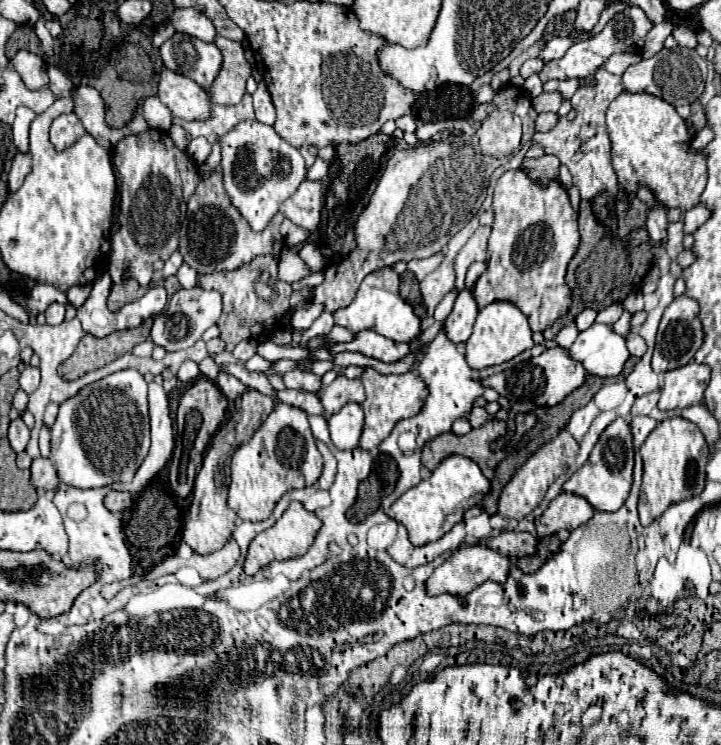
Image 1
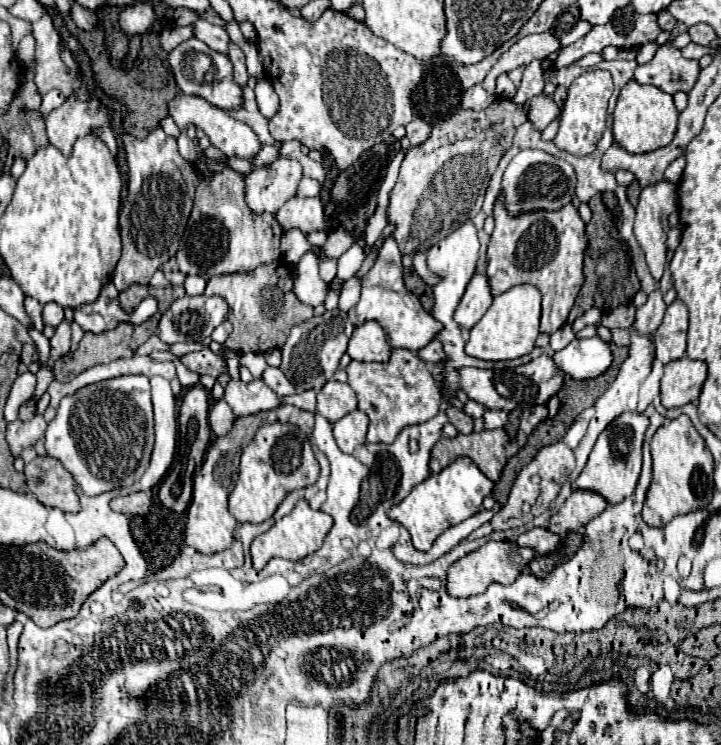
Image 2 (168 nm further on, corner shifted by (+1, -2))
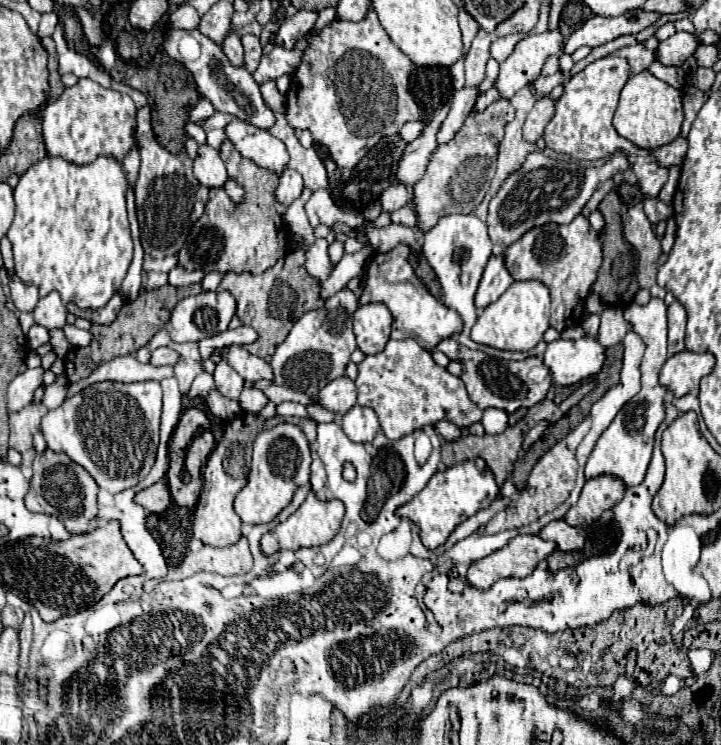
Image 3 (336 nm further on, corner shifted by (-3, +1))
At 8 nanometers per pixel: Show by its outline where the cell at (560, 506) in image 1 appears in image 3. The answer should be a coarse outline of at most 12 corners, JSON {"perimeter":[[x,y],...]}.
{"perimeter":[[610,475],[588,479],[564,521],[584,527],[624,497]]}

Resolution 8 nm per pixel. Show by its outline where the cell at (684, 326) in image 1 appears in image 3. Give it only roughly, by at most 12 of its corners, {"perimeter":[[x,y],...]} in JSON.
{"perimeter":[[668,307],[668,355],[684,351],[686,309]]}

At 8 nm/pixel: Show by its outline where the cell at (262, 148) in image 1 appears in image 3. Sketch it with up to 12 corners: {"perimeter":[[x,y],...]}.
{"perimeter":[[286,167],[274,197],[290,205],[302,193],[300,173]]}

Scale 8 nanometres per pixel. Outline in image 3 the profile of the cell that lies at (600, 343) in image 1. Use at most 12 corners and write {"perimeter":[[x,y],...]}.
{"perimeter":[[594,337],[548,343],[544,365],[558,385],[600,373],[606,349]]}

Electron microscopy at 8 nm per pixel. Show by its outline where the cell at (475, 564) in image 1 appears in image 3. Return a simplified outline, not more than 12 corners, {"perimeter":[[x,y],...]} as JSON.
{"perimeter":[[516,535],[474,561],[466,579],[484,591],[502,577],[528,577],[554,549],[538,535]]}

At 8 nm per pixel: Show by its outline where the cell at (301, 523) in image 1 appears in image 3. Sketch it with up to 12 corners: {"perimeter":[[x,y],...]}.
{"perimeter":[[312,491],[268,531],[264,555],[320,547],[340,529],[344,505]]}

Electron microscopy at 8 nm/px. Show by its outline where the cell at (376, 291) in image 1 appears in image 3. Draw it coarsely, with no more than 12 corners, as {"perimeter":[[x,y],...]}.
{"perimeter":[[410,247],[374,253],[360,305],[384,303],[392,339],[432,351],[462,319],[408,263]]}

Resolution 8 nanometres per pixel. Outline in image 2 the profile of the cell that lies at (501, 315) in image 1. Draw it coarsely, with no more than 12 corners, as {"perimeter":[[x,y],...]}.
{"perimeter":[[538,288],[496,296],[470,330],[482,360],[530,354],[540,334]]}

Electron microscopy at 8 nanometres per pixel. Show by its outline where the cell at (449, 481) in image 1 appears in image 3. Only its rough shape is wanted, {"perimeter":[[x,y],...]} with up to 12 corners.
{"perimeter":[[482,457],[436,471],[396,513],[436,549],[498,485]]}

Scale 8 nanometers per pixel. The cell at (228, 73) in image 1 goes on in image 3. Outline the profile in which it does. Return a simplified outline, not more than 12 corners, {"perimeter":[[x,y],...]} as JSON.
{"perimeter":[[244,35],[244,67],[254,73],[262,45],[256,35]]}

